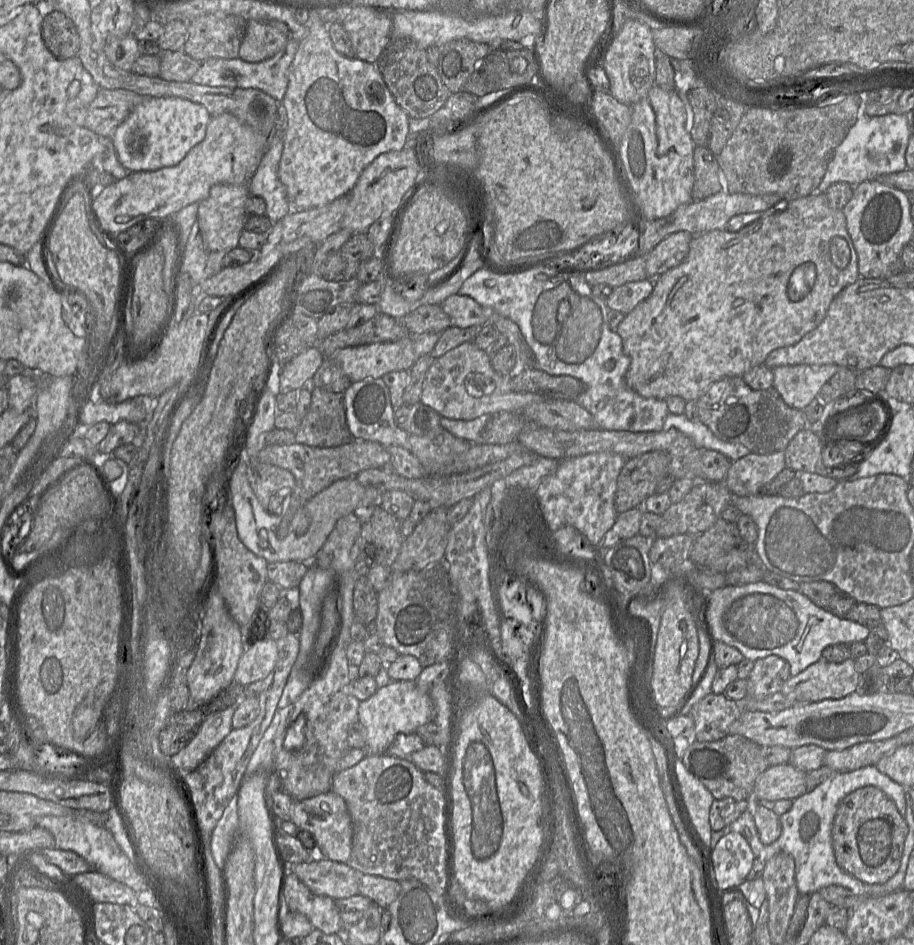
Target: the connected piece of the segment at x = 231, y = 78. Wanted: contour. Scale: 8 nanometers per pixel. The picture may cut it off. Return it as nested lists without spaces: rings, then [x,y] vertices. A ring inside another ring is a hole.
[[[289,40],[285,47],[273,57],[261,62],[247,62],[239,57],[233,59],[210,58],[200,63],[191,82],[205,86],[256,88],[267,93],[280,103],[287,91],[289,67],[295,57],[298,47],[299,41]]]

